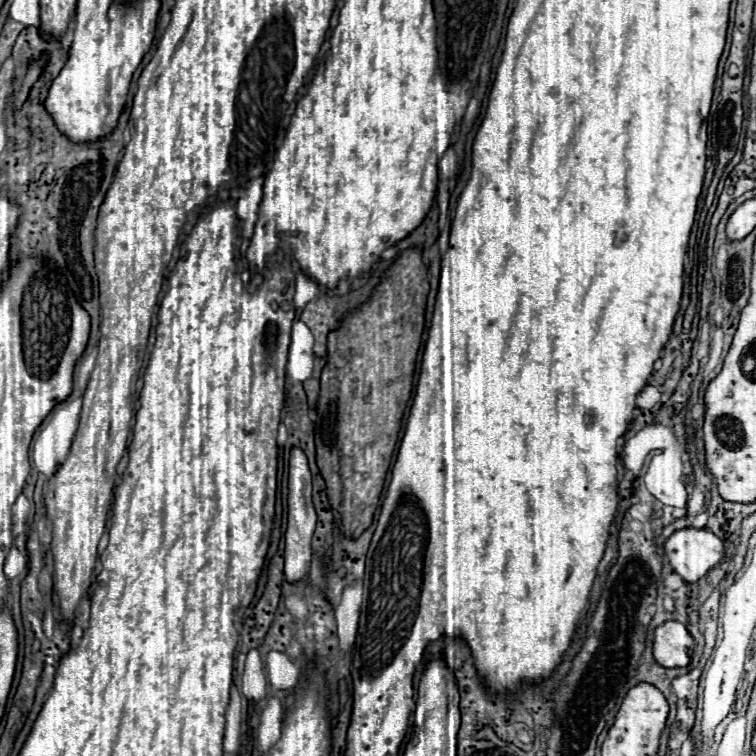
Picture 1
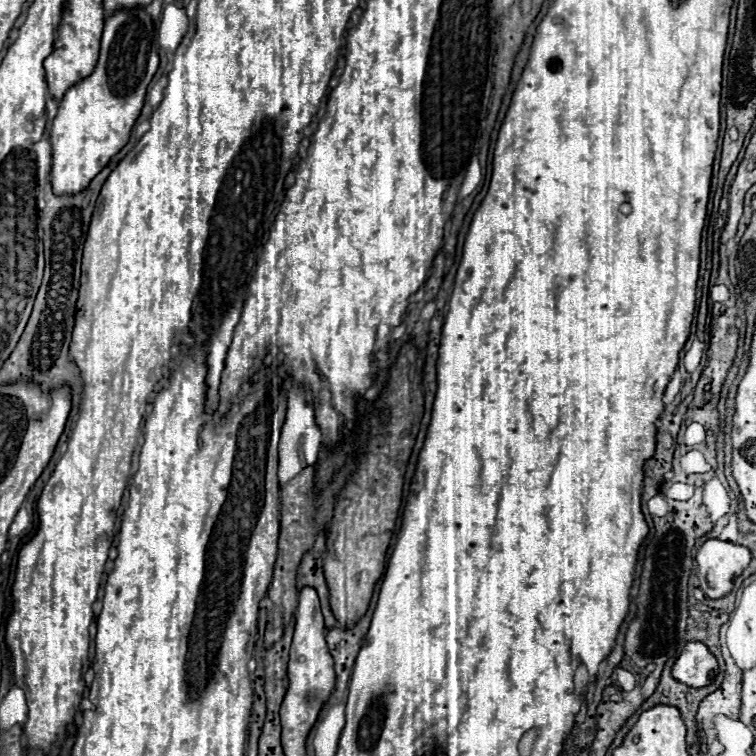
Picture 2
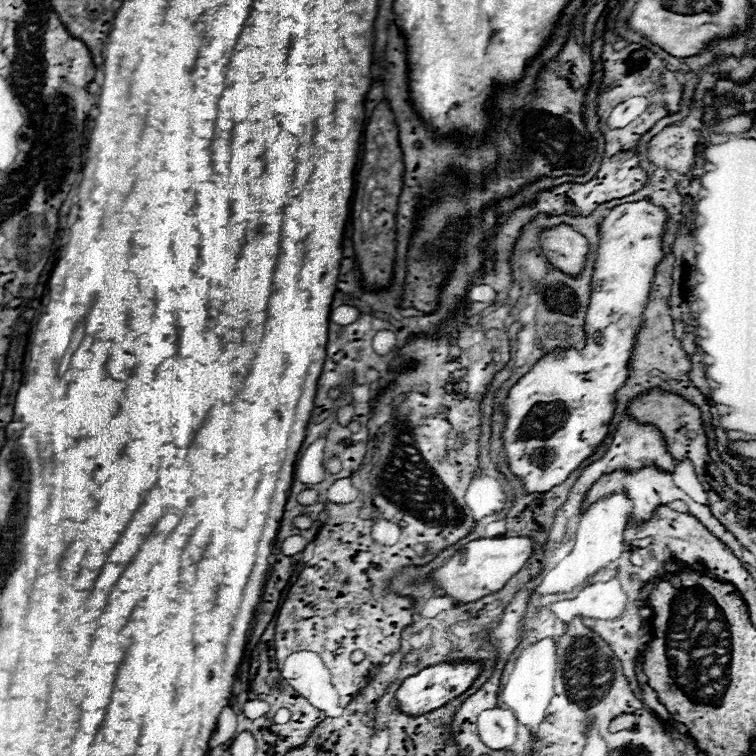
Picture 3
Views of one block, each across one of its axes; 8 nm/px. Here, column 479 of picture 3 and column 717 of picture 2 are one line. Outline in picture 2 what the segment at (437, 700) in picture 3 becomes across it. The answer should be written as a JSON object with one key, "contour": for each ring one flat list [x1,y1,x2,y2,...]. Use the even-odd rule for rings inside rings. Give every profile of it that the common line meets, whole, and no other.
{"contour":[[688,642,672,668,672,676,692,688,712,684,716,674,718,662,702,642]]}

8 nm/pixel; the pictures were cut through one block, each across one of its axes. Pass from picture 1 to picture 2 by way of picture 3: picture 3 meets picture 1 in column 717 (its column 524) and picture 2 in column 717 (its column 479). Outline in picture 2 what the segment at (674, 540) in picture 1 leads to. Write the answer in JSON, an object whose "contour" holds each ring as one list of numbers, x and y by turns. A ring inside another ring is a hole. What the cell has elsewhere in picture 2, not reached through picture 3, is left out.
{"contour":[[708,540,696,554,698,580,706,598,724,598,732,590,734,578,748,568,750,560,752,554,746,546]]}

